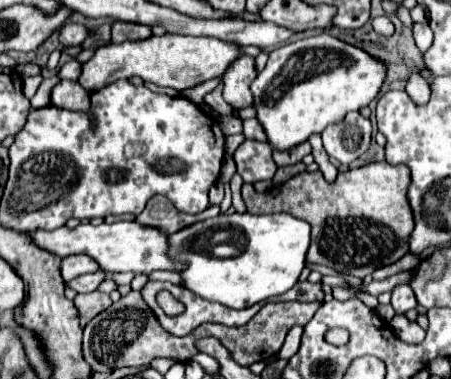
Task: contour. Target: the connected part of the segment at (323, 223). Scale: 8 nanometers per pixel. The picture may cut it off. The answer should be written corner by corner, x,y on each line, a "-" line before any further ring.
371,162
339,172
335,182
327,182
317,170
311,174
301,172
263,194
255,192
251,184
243,184
241,192
247,212
251,214
287,212
311,224
307,262
329,266
339,274
363,280
377,268
393,264
409,252
409,234
413,230
413,214
407,206
409,182
407,166

